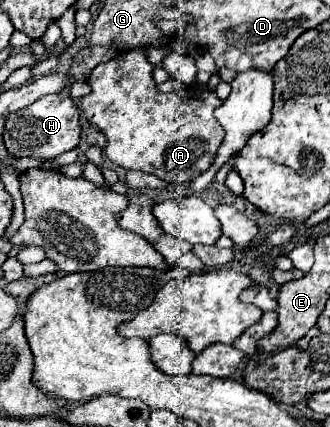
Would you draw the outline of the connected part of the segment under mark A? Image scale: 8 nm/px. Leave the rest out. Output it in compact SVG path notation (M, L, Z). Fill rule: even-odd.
M131 49L119 53L115 59L107 63L99 63L87 79L91 93L79 99L79 109L87 117L91 125L95 125L107 139L105 155L109 161L123 169L135 169L145 171L151 175L157 175L159 179L167 183L189 183L203 171L207 171L215 157L217 149L223 143L225 129L219 125L219 121L213 117L213 111L223 103L215 91L203 89L195 97L183 97L181 93L161 93L151 77L153 65L145 57L145 49Z

